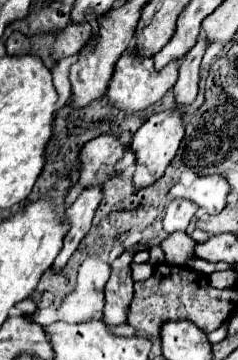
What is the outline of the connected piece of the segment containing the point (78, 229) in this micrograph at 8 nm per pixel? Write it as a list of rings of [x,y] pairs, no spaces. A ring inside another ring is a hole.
[[[87,187],[87,189],[81,191],[77,201],[65,209],[65,219],[63,221],[65,221],[65,225],[69,225],[69,231],[63,239],[63,249],[53,263],[55,271],[59,271],[59,269],[63,269],[63,265],[67,265],[69,257],[79,247],[79,241],[87,235],[101,197],[103,197],[101,187]]]

